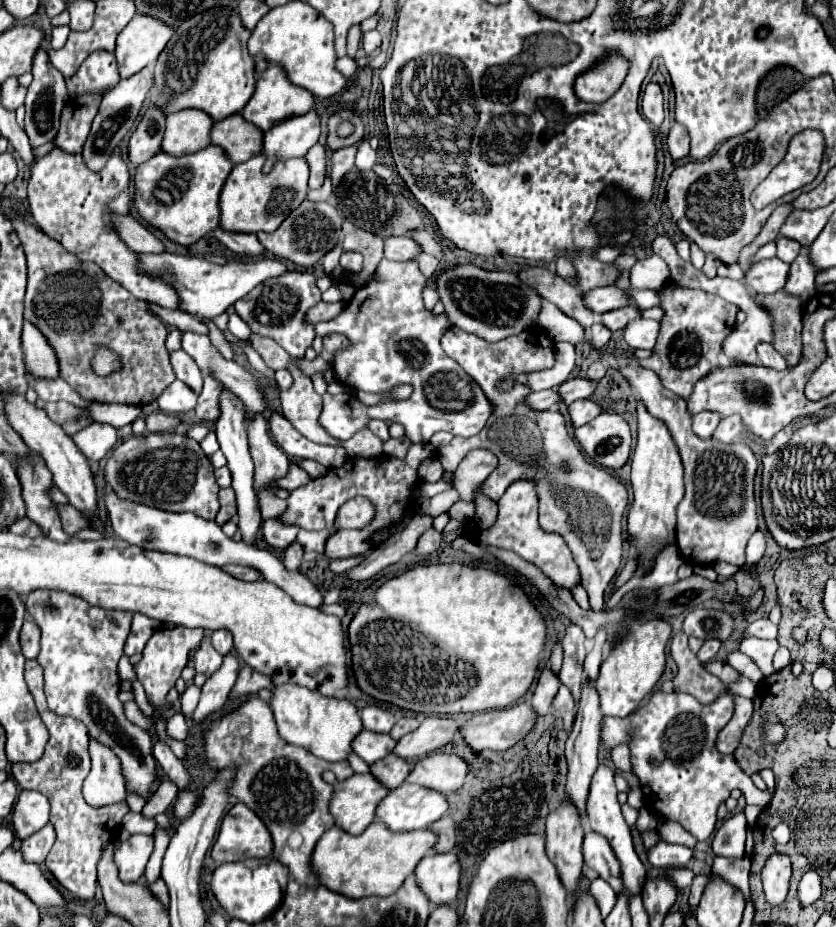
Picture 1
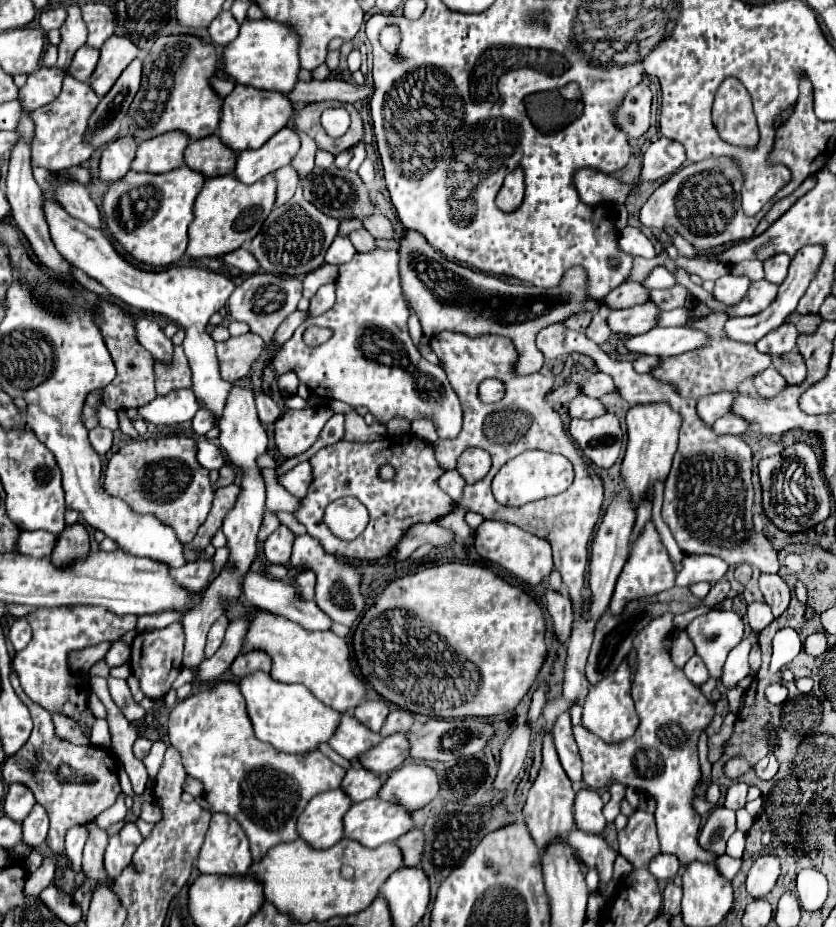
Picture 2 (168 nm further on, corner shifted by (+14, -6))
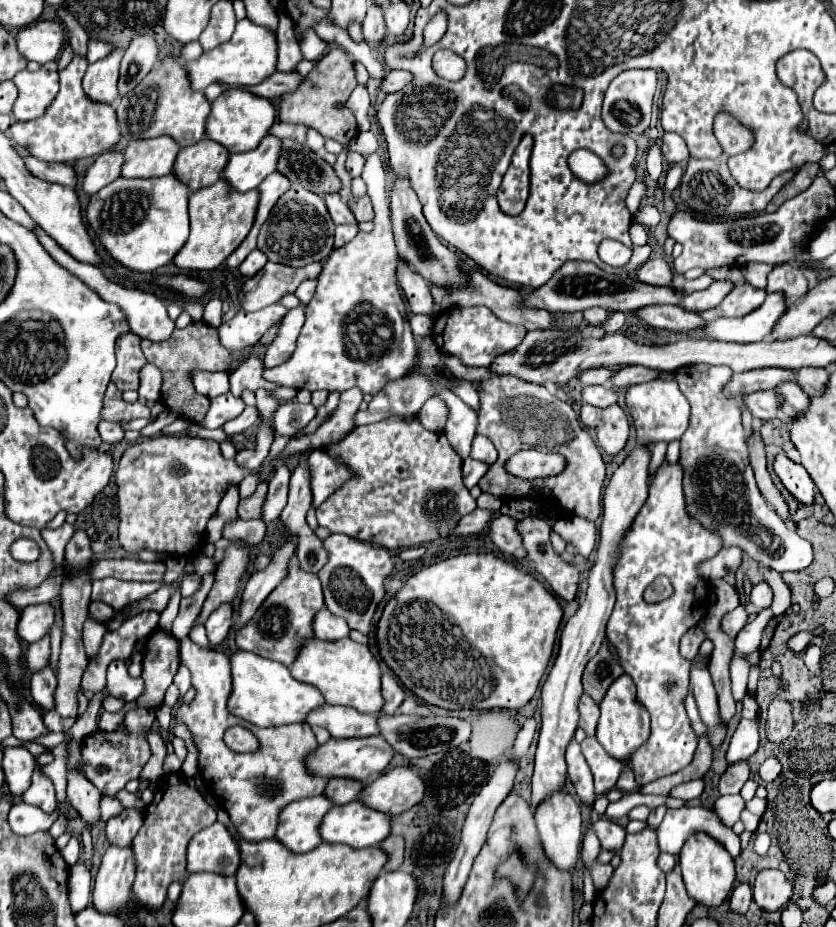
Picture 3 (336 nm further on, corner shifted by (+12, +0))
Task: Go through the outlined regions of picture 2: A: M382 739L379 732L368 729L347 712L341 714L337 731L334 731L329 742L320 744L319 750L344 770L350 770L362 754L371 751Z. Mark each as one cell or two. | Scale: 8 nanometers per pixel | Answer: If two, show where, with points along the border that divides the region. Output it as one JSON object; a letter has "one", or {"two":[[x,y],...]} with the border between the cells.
{"A":{"two":[[328,742],[327,744],[333,750],[353,763]]}}

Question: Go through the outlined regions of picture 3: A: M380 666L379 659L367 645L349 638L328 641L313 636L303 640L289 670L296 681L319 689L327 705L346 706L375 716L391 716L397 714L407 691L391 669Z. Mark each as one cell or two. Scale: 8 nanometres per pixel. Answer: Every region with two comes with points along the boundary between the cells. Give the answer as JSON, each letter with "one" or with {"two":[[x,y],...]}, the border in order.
{"A":{"two":[[382,669],[380,672],[380,693],[383,704],[379,710],[379,715]]}}

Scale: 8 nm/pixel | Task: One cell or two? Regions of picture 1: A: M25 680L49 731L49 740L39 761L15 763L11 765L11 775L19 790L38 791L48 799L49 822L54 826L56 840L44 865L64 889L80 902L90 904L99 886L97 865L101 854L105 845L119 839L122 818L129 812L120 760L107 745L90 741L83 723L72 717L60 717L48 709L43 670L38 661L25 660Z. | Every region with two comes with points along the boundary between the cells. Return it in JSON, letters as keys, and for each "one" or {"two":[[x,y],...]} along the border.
{"A":{"two":[[90,741],[90,769],[81,788],[83,799],[97,807],[125,802]]}}

